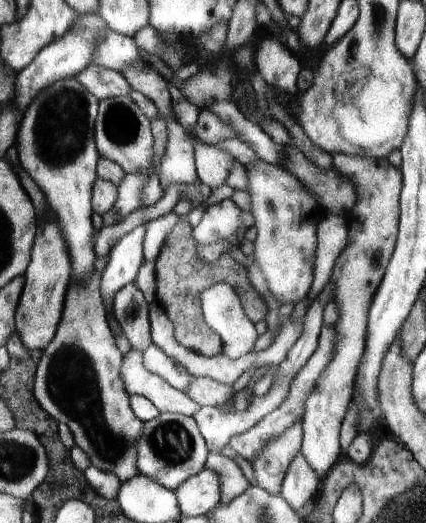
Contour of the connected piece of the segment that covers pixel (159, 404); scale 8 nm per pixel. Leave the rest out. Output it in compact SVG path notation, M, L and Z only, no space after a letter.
M126 352L124 378L132 395L144 395L160 412L177 412L192 416L200 405L196 404L184 391L173 388L157 374L145 368L143 352Z

